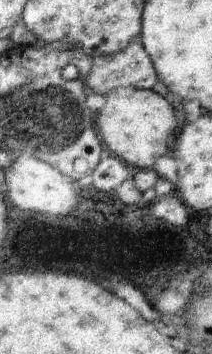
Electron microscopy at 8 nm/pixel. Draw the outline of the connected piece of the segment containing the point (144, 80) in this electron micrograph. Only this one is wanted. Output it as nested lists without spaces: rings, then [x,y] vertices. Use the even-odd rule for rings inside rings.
[[[141,35],[134,42],[116,56],[99,56],[94,61],[93,69],[87,76],[91,91],[106,96],[109,91],[119,88],[137,88],[140,90],[152,90],[159,83],[160,73],[152,55],[147,51],[144,37]]]

